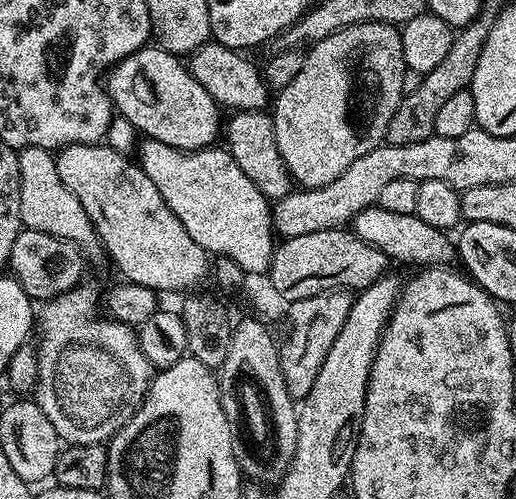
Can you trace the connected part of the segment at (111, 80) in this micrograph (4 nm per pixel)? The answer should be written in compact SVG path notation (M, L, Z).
M144 47L121 59L105 77L111 104L144 138L188 151L214 146L221 137L221 106L179 61L176 54L158 47Z

